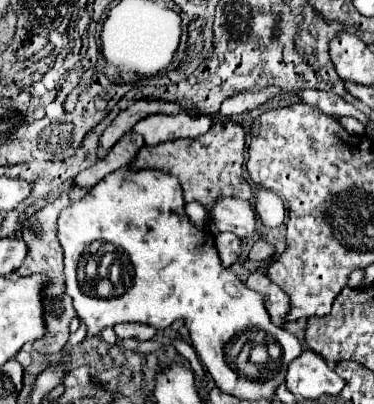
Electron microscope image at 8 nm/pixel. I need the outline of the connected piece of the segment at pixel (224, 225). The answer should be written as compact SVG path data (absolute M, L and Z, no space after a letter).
M218 197L218 201L214 201L210 209L210 217L218 231L232 231L244 241L256 239L254 211L252 211L252 205L244 199Z

